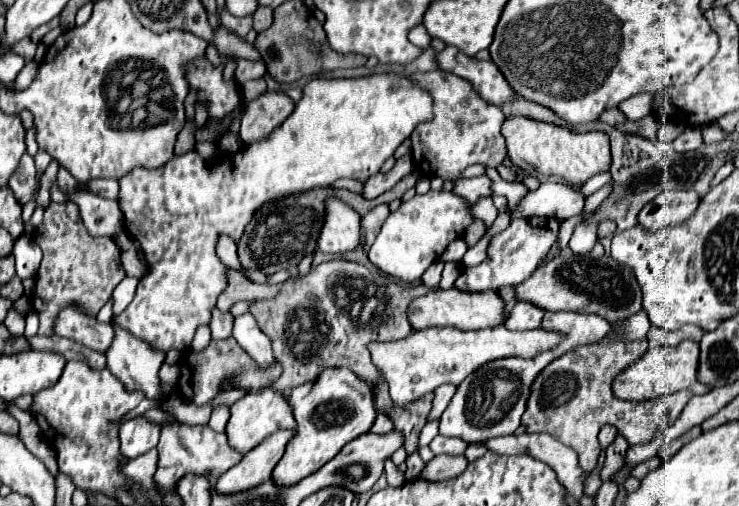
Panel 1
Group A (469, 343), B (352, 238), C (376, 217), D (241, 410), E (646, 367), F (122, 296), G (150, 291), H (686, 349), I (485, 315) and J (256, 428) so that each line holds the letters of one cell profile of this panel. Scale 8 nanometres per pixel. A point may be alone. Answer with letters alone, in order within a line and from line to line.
A
B
C
D J
E H
F
G
I

